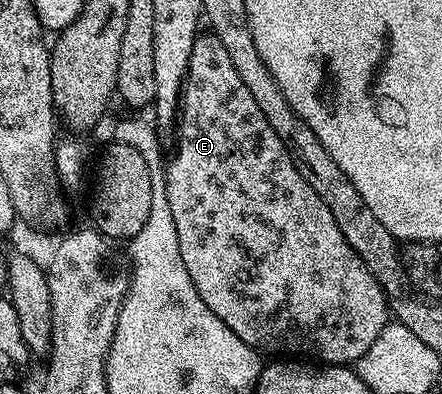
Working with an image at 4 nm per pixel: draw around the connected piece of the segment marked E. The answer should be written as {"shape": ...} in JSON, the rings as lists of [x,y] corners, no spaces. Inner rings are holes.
{"shape":[[[211,33],[197,34],[194,49],[190,49],[190,65],[184,78],[184,91],[180,94],[180,113],[178,116],[178,132],[176,152],[170,155],[164,169],[166,185],[166,201],[170,201],[170,217],[174,217],[174,229],[178,229],[178,249],[182,253],[182,265],[186,265],[186,273],[190,273],[190,281],[194,281],[194,289],[198,289],[198,297],[206,301],[210,313],[214,313],[227,327],[234,329],[246,345],[267,351],[293,351],[296,357],[311,357],[324,365],[352,365],[372,348],[374,341],[382,333],[390,321],[390,303],[386,298],[379,281],[370,273],[370,269],[350,249],[346,237],[342,237],[342,229],[338,229],[338,221],[334,221],[334,213],[326,209],[326,201],[310,189],[306,177],[297,169],[292,155],[284,142],[270,129],[270,121],[266,121],[262,109],[258,109],[258,101],[250,97],[250,89],[246,89],[242,77],[238,77],[238,69],[234,69],[234,61],[230,61],[230,53]]]}

